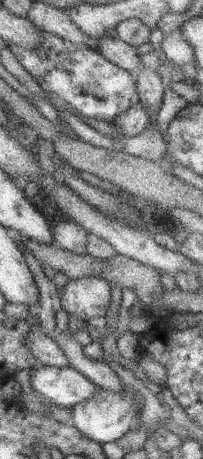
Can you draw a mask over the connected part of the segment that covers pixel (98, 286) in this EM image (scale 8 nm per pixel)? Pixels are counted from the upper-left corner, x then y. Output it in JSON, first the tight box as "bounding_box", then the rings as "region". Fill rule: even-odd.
{"bounding_box":[59,278,110,321],"region":[[[104,278],[68,280],[59,295],[59,309],[83,321],[104,316],[110,304],[110,287]]]}

